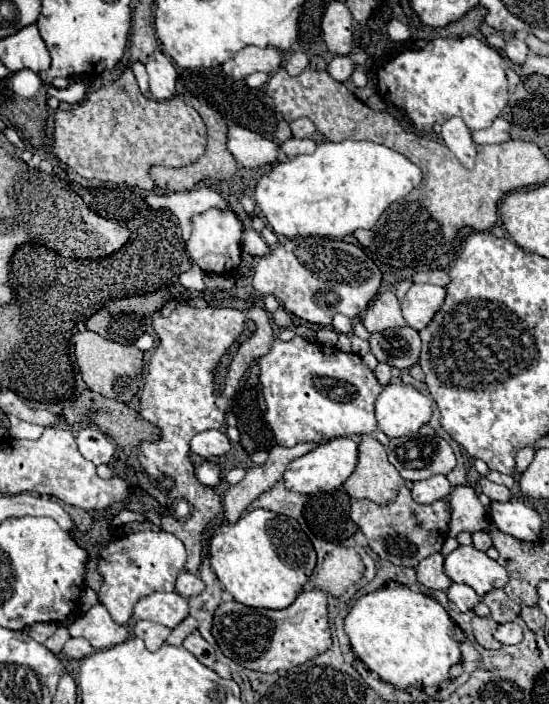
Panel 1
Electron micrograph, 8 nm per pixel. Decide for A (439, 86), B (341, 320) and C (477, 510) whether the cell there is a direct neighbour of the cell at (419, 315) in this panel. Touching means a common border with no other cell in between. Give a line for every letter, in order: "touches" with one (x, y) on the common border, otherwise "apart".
A: apart
B: apart
C: apart

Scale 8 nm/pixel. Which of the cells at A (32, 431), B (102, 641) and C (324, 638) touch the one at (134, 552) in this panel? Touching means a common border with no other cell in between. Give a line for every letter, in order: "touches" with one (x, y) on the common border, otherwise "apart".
A: apart
B: touches (111, 615)
C: apart

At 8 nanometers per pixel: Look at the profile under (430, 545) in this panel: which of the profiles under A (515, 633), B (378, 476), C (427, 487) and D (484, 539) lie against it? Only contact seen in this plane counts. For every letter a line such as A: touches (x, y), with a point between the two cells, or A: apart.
A: apart
B: touches (376, 502)
C: touches (424, 503)
D: apart

